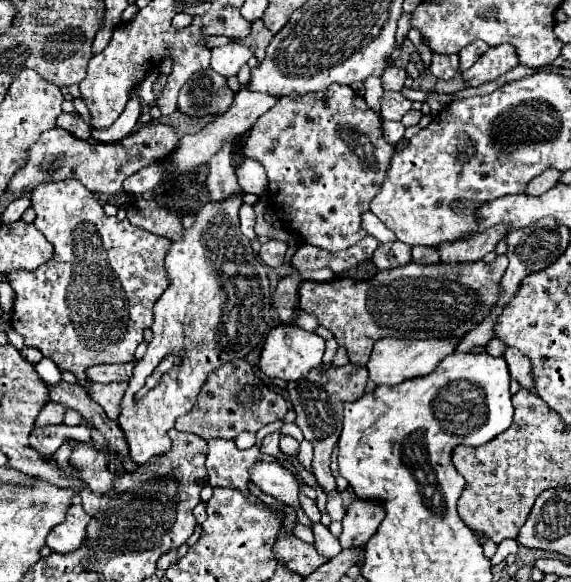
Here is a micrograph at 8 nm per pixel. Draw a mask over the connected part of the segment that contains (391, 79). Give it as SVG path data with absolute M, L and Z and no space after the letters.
M390 64L386 70L384 70L384 76L382 76L382 88L384 90L402 90L404 88L404 82L406 82L406 72L394 64Z

